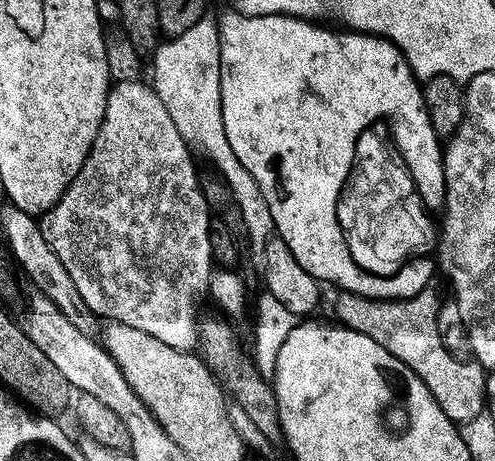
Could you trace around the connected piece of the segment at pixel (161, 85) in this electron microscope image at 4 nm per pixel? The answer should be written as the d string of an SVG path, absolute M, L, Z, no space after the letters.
M206 18L195 22L191 30L183 34L166 39L158 44L156 52L152 53L153 60L153 80L151 86L159 94L163 106L167 106L167 114L171 114L171 122L175 122L175 130L183 137L189 146L189 151L201 156L205 160L210 160L217 167L219 175L225 179L227 187L233 191L233 196L237 199L237 208L241 211L241 220L245 223L245 232L249 235L249 244L254 248L255 253L261 254L267 246L270 237L274 235L275 229L271 210L267 210L267 202L251 174L235 158L235 150L231 150L231 142L227 142L227 134L223 130L223 114L221 113L221 95L219 94L219 82L221 81L221 33L216 19Z

